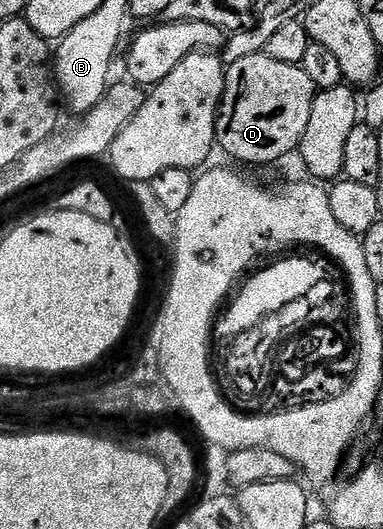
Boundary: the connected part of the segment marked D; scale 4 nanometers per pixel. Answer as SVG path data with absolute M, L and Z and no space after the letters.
M266 53L246 56L246 60L238 60L238 64L227 67L224 72L224 95L220 101L220 115L216 118L216 146L224 149L232 158L237 158L240 162L249 162L252 166L264 166L267 162L276 162L279 158L284 158L288 153L295 151L300 145L302 136L306 132L306 124L310 124L310 108L314 104L318 91L316 85L306 76L303 68L294 64L282 64L282 60L270 60Z

